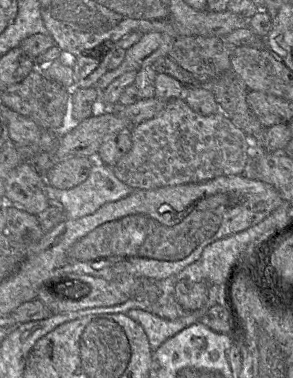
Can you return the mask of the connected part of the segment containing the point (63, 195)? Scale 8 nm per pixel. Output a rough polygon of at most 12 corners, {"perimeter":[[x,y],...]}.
{"perimeter":[[95,159],[88,178],[65,190],[47,184],[66,220],[93,214],[133,190]]}

